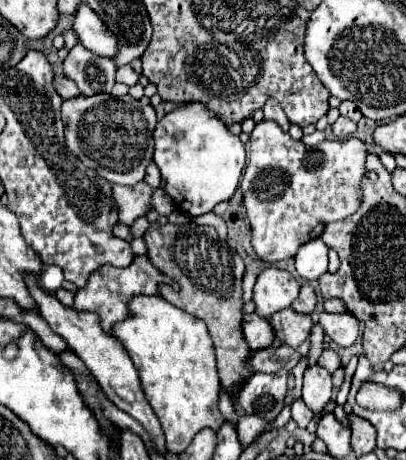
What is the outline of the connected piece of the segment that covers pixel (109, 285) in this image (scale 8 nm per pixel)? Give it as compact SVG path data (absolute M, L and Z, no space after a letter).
M137 255L133 257L131 265L127 267L113 267L113 265L101 265L97 271L93 271L85 283L83 289L79 289L75 293L75 309L77 311L95 311L101 319L101 329L105 333L111 331L111 327L117 323L117 321L123 321L127 319L127 301L137 295L137 293L143 293L143 295L155 295L157 293L157 285L159 283L169 283L169 285L175 285L171 281L171 277L167 277L165 273L161 273L157 267L153 267L153 263L149 261L147 255Z

